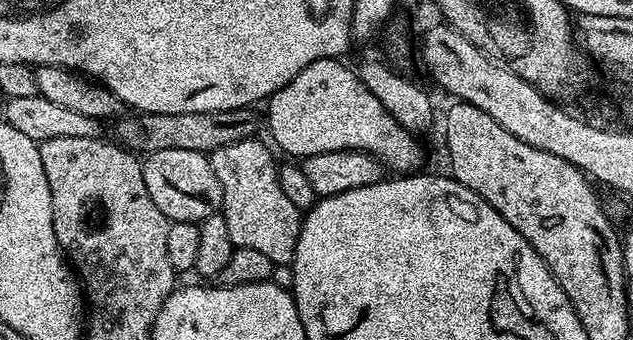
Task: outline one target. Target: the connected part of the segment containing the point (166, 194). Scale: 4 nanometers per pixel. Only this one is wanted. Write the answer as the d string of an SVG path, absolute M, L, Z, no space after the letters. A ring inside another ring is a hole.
M158 151L149 153L143 158L146 191L154 199L158 211L168 217L169 222L194 221L202 222L210 215L221 212L224 204L222 183L214 175L214 167L209 154L190 151Z

